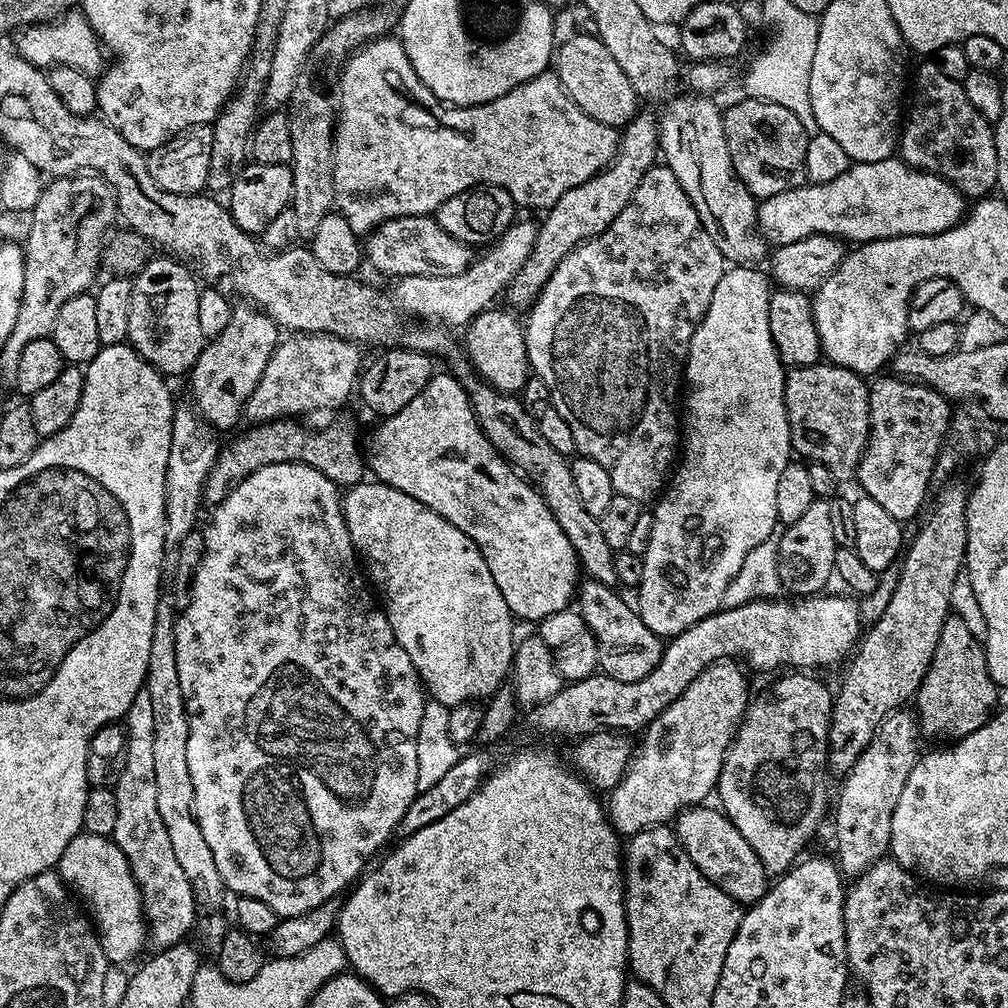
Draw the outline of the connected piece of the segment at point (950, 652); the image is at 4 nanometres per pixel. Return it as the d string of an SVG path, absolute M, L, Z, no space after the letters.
M949 615L944 621L938 646L932 655L928 673L914 697L918 727L925 737L941 736L944 742L955 742L989 723L998 689L986 666L984 645L976 640L962 618Z

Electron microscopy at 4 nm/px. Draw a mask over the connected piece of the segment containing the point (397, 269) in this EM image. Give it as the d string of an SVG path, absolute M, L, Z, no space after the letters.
M399 216L379 224L367 233L362 244L362 252L380 272L391 278L401 276L453 276L452 248L456 248L456 239L431 216Z

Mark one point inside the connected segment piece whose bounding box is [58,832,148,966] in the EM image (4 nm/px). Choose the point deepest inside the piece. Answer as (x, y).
(93, 866)

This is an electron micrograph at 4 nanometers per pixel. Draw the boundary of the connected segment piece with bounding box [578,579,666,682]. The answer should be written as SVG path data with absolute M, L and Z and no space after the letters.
M585 579L578 588L578 611L584 627L597 640L599 671L618 682L638 682L658 666L665 641L642 622L639 611L616 593L615 587Z

